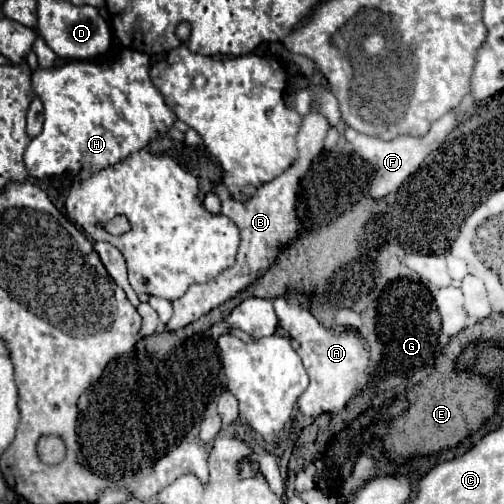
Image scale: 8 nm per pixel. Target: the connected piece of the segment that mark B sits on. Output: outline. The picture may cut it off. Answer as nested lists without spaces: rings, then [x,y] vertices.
[[[312,111],[310,115],[304,117],[300,133],[298,133],[298,159],[292,163],[292,167],[286,173],[282,173],[280,177],[262,185],[248,203],[238,203],[228,197],[222,197],[220,215],[226,215],[228,219],[232,219],[236,223],[236,227],[240,227],[240,247],[238,247],[236,263],[228,271],[222,271],[216,279],[210,279],[208,283],[194,283],[180,299],[172,301],[174,313],[172,313],[170,321],[166,323],[166,331],[182,329],[188,323],[198,321],[210,309],[236,297],[248,285],[256,283],[272,265],[276,265],[276,259],[282,249],[292,245],[292,241],[302,231],[302,223],[296,213],[296,191],[298,191],[300,179],[310,169],[314,157],[318,157],[318,153],[322,151],[328,127],[330,125],[328,125],[326,117],[320,115],[318,111]]]

